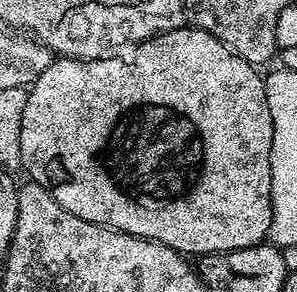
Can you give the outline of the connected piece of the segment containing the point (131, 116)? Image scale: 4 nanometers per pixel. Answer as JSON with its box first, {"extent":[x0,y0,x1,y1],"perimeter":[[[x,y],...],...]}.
{"extent":[19,28,273,256],"perimeter":[[[182,28],[179,30],[168,30],[166,34],[158,34],[155,38],[147,38],[143,42],[136,43],[132,47],[133,54],[125,54],[122,58],[106,56],[103,58],[63,58],[58,57],[48,68],[39,75],[28,87],[27,108],[23,108],[23,128],[19,132],[19,148],[21,149],[21,166],[30,174],[32,181],[38,186],[42,186],[50,196],[59,203],[67,212],[79,216],[79,220],[87,220],[91,224],[100,226],[110,226],[112,230],[122,230],[124,234],[133,234],[137,238],[146,238],[159,244],[167,244],[167,248],[178,250],[180,254],[186,256],[204,256],[206,254],[230,254],[232,250],[242,250],[252,246],[262,245],[269,237],[269,225],[273,209],[271,208],[271,136],[273,135],[273,125],[271,124],[271,112],[267,108],[265,99],[265,83],[262,75],[253,67],[250,62],[235,56],[235,52],[227,49],[222,42],[215,40],[205,30],[196,28]]]}

